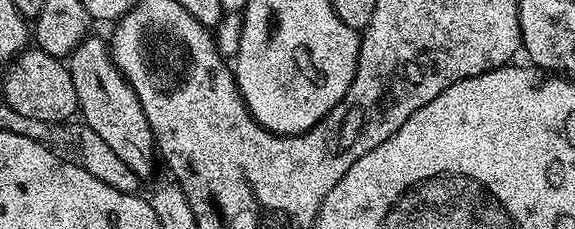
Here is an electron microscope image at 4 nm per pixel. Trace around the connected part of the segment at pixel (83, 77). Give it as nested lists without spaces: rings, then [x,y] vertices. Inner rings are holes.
[[[87,37],[76,50],[68,56],[68,66],[72,85],[76,85],[76,97],[81,122],[100,136],[100,141],[132,169],[139,180],[146,178],[154,171],[156,148],[154,134],[148,125],[148,117],[144,117],[144,109],[128,81],[114,64],[110,56],[110,44],[105,38]]]

